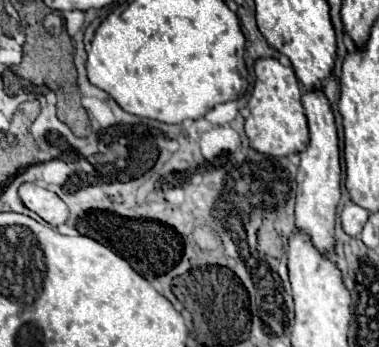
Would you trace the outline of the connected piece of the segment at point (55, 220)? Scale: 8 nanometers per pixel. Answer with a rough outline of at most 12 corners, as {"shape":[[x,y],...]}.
{"shape":[[36,184],[18,190],[24,206],[52,226],[68,220],[62,198]]}

